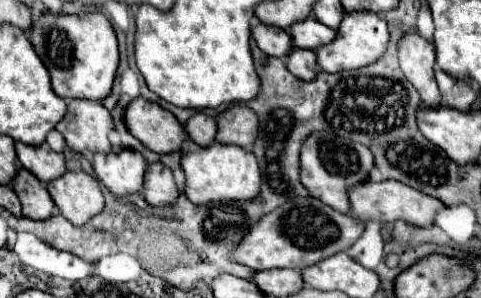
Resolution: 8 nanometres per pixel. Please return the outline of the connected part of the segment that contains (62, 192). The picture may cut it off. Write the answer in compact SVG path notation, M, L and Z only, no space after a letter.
M66 172L64 178L46 186L64 218L74 226L84 226L104 210L104 196L98 180L86 172Z

